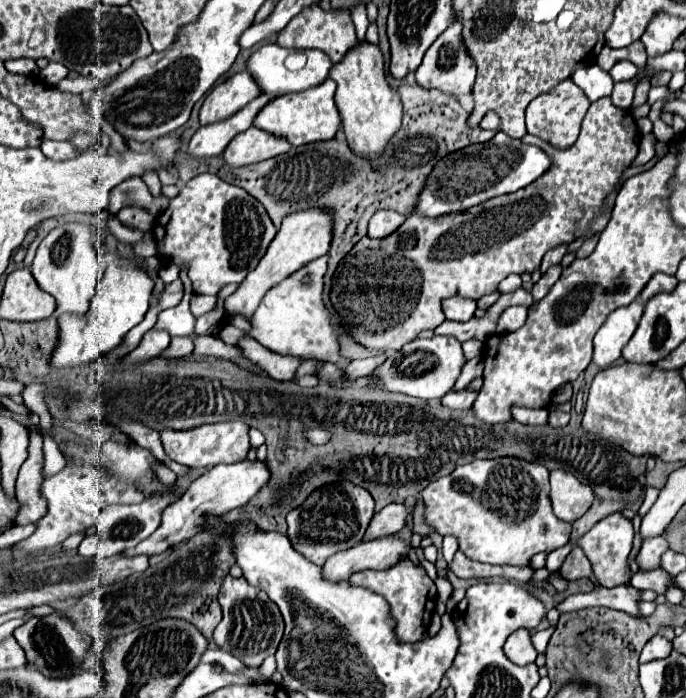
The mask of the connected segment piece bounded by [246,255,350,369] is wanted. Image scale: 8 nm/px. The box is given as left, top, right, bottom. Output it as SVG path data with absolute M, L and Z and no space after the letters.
M322 255L274 285L252 313L250 329L246 331L246 335L278 355L332 362L340 369L348 366L350 360L339 353L338 333L334 331L330 311L324 307L322 301L326 267L328 255Z

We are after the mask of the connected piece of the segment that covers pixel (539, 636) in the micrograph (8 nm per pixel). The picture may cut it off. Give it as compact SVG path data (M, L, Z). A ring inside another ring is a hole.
M548 627L546 631L538 631L538 633L534 633L534 635L532 635L532 645L536 647L536 651L539 654L546 653L546 643L548 643L550 635L552 635L552 627Z

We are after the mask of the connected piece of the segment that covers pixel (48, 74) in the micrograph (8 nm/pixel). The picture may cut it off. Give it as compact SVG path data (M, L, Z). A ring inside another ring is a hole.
M48 63L48 67L44 67L40 71L40 81L42 83L48 83L48 85L56 85L62 77L68 75L68 69L62 65L62 63Z

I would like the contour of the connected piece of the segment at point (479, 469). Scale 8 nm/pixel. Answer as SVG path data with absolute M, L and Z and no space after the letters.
M482 459L470 465L456 467L450 475L440 477L422 491L426 505L426 523L442 535L454 535L460 551L480 563L490 565L530 565L530 559L540 551L552 551L568 543L572 525L560 521L550 507L548 469L538 463L522 463L522 459Z

